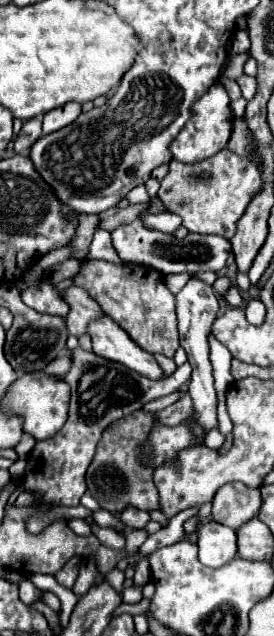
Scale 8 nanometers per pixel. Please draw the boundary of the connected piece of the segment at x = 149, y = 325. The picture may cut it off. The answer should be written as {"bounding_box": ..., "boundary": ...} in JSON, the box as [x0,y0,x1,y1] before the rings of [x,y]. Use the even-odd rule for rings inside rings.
{"bounding_box":[74,261,178,357],"boundary":[[[88,261],[82,271],[74,277],[74,285],[86,287],[90,297],[102,307],[102,311],[112,317],[124,331],[130,331],[130,337],[136,341],[150,341],[150,347],[156,347],[156,353],[174,357],[178,341],[178,323],[176,323],[176,299],[166,289],[164,277],[160,271],[138,265],[114,265],[108,261]]]}

